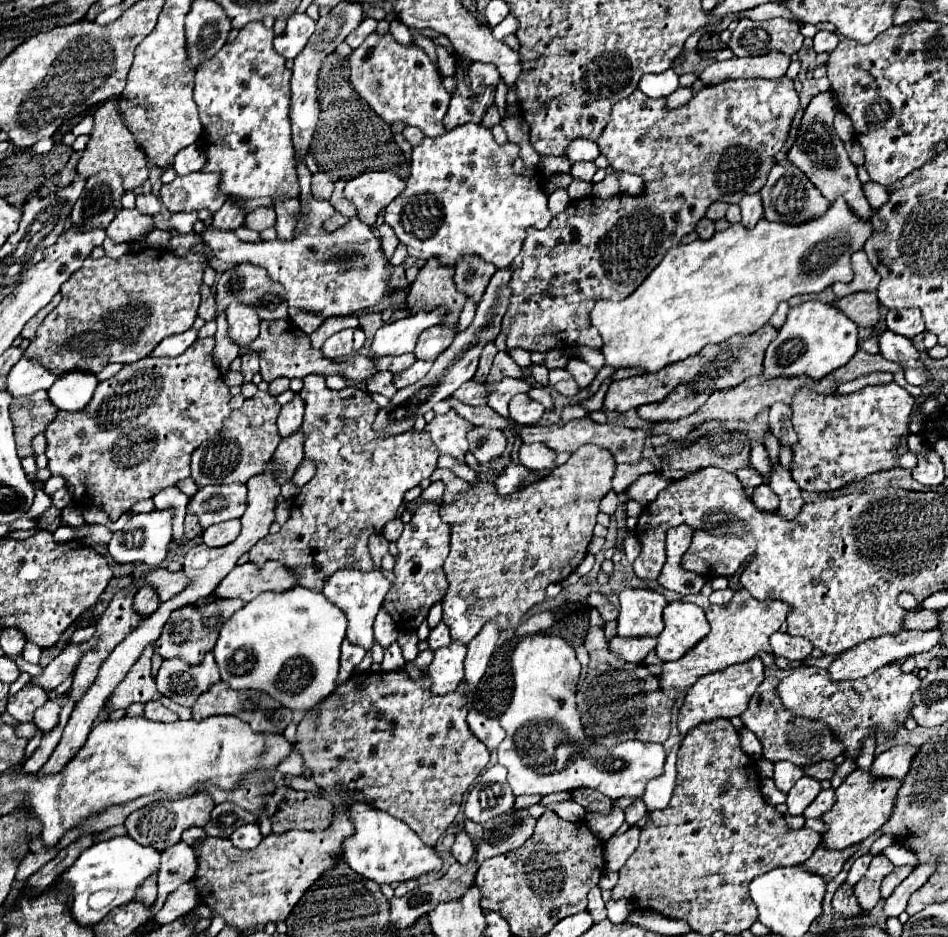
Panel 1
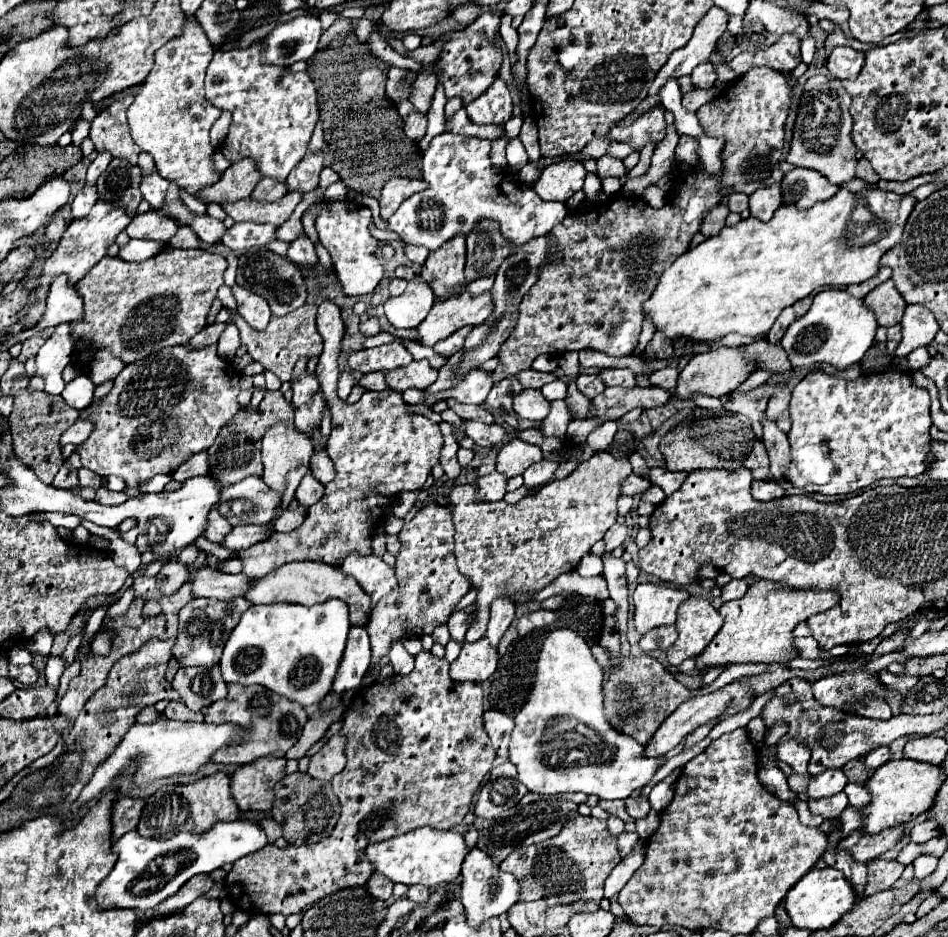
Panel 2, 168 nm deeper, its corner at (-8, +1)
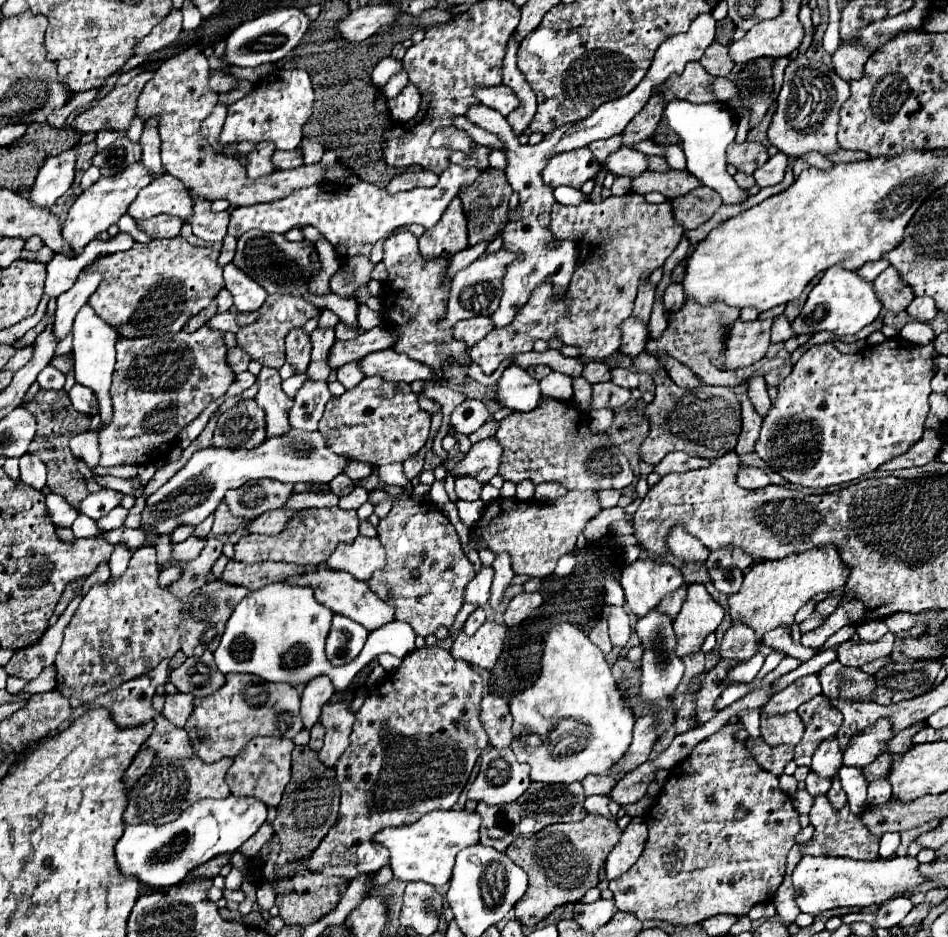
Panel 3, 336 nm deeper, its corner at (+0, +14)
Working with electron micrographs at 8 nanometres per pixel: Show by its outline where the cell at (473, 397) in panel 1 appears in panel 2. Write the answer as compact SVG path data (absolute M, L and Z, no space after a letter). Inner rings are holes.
M508 377L502 379L500 383L494 383L490 395L486 397L484 405L490 407L494 413L502 413L502 411L510 411L512 409L512 399L514 395L522 389L522 385L518 383L518 379Z

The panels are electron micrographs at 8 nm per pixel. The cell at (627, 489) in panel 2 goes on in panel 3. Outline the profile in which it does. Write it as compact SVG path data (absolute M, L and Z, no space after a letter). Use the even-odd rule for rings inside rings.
M542 398L532 412L506 416L494 434L504 450L498 474L512 484L524 480L534 484L558 482L566 490L624 490L630 486L634 474L626 456L610 442L608 432L592 432L590 424L578 418L578 412L580 408L568 402Z

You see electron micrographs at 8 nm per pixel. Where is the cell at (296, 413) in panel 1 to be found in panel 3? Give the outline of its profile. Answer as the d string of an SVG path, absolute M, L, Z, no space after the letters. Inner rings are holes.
M294 328L286 336L286 362L296 366L298 372L306 372L310 364L310 336L302 328Z

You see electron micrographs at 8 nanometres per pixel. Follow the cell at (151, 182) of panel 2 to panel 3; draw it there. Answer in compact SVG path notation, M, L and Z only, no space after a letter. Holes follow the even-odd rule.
M146 120L144 132L140 138L142 144L142 162L146 168L154 172L154 176L162 176L160 164L160 136L158 136L158 120Z

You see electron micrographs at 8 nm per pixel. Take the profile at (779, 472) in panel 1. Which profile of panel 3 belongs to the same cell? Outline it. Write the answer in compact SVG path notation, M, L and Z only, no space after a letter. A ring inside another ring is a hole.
M754 374L748 378L748 396L756 408L756 412L760 416L766 416L766 412L770 410L772 402L768 398L768 392L766 392L766 382L764 382L764 376L762 374Z

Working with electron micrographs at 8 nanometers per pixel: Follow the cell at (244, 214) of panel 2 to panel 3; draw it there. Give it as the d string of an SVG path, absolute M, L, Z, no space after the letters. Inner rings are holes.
M188 48L174 58L162 62L156 70L156 76L146 84L144 92L138 100L138 114L148 120L158 116L160 120L160 138L162 138L162 166L168 174L182 180L192 196L204 198L224 198L234 206L252 206L258 202L278 200L288 196L298 188L306 188L320 182L344 182L352 172L348 166L334 162L332 166L324 168L320 162L304 164L294 170L278 170L270 176L250 180L246 176L246 168L228 156L214 154L212 148L200 138L200 124L218 104L218 94L210 88L210 66L206 56L198 48Z

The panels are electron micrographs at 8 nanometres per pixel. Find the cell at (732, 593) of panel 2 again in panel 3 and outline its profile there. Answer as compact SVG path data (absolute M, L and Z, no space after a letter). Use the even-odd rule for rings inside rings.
M734 548L732 558L734 558L734 564L736 564L740 570L748 570L748 568L750 568L750 564L754 562L754 558L752 558L752 556L746 556L740 548Z

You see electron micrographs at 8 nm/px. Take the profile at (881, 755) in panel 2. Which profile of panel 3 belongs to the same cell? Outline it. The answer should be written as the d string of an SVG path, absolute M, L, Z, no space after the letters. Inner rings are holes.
M912 724L912 728L906 728L906 730L898 732L898 734L890 740L890 744L888 744L890 752L892 752L892 754L904 754L904 752L908 752L908 750L914 746L912 736L920 730L920 726L922 726L922 724Z

